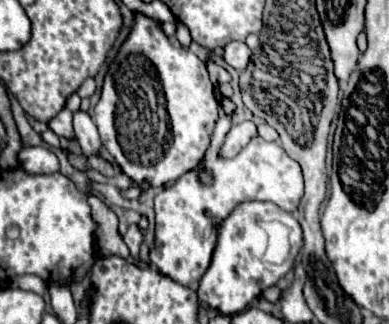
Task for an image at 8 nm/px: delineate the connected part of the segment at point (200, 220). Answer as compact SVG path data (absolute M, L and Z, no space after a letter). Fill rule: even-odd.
M226 114L221 116L216 122L209 148L200 166L178 178L174 186L168 186L162 192L158 192L154 200L156 202L156 242L154 242L156 266L164 276L192 290L198 288L200 278L206 274L212 262L220 222L226 220L238 204L260 200L260 202L272 202L286 212L294 212L304 192L300 164L292 160L286 154L286 150L276 142L266 142L260 136L254 136L236 158L222 160L220 150L231 126L230 116ZM200 170L212 176L210 184L202 184L198 180Z

